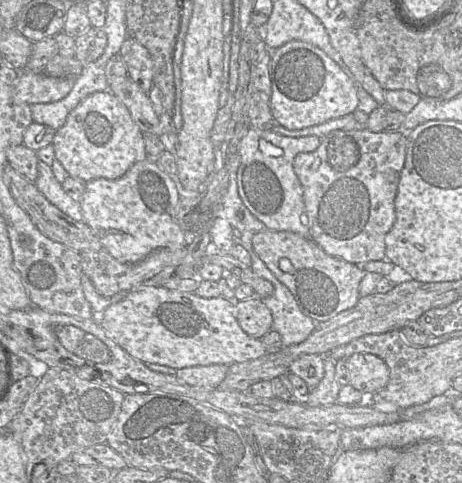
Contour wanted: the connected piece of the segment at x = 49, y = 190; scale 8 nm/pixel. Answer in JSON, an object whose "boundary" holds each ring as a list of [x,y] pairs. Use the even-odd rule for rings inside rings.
{"boundary":[[[38,159],[37,170],[35,185],[38,190],[62,212],[76,221],[83,221],[80,203],[74,201],[64,191],[61,183],[54,176],[51,166]]]}

